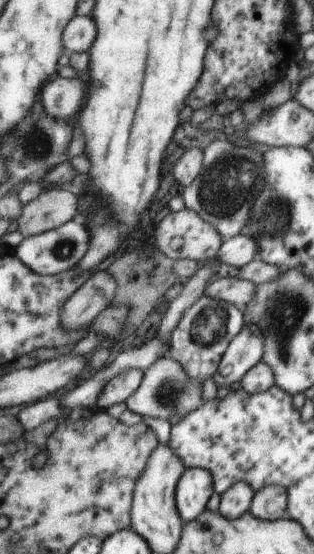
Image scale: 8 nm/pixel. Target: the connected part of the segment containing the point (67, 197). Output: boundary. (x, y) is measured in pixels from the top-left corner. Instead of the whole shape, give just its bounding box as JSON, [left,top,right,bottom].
[18,188,78,237]

